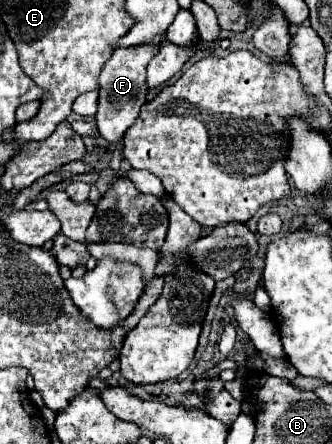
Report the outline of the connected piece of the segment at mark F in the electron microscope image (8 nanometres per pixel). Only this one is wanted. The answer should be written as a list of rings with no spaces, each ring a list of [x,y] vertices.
[[[143,44],[135,48],[117,48],[113,56],[105,62],[99,76],[99,110],[95,114],[95,122],[99,128],[99,136],[107,142],[119,142],[129,128],[137,120],[141,104],[147,100],[147,82],[145,68],[149,60],[159,52],[157,44]]]

